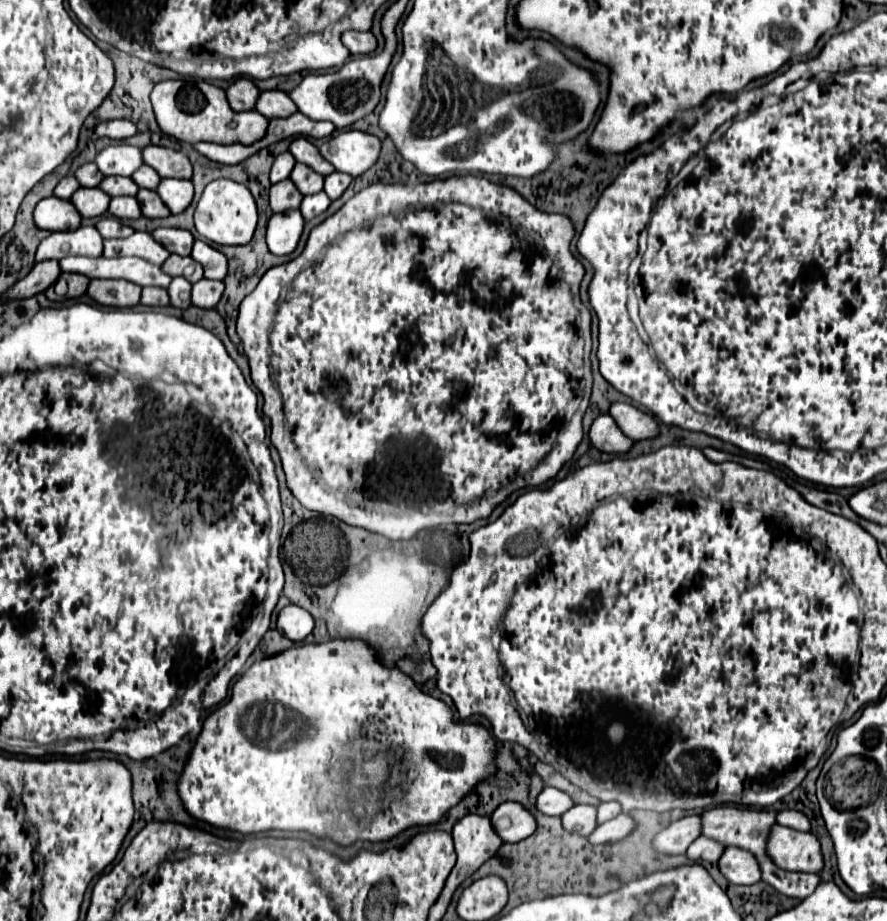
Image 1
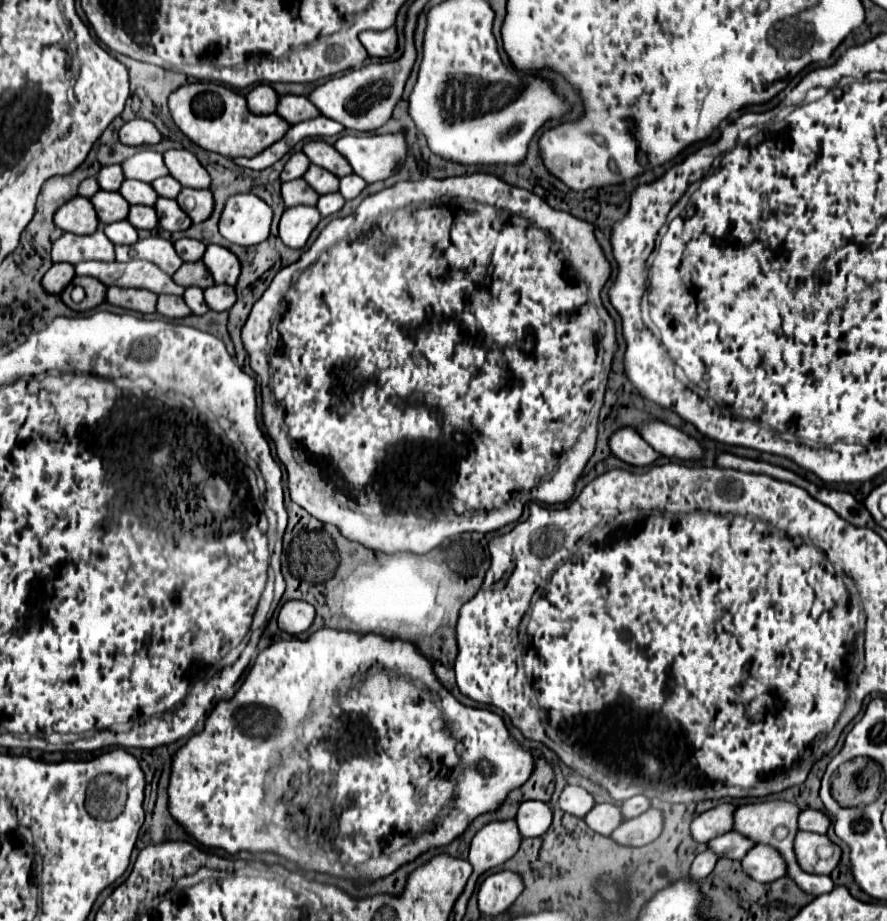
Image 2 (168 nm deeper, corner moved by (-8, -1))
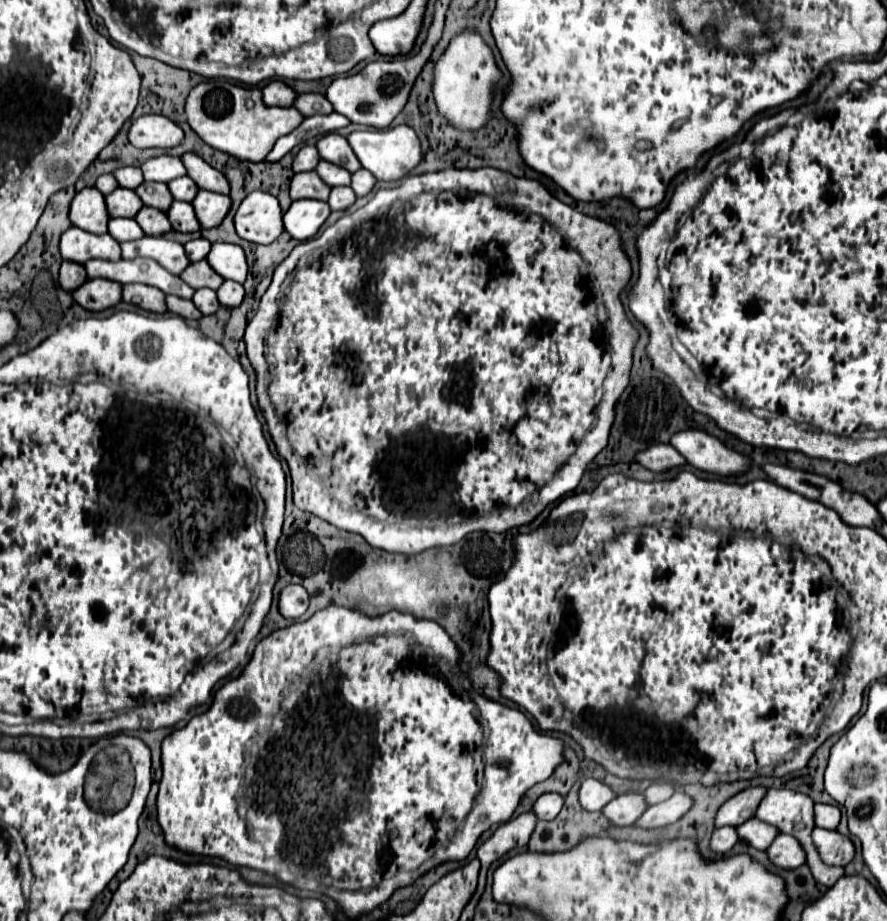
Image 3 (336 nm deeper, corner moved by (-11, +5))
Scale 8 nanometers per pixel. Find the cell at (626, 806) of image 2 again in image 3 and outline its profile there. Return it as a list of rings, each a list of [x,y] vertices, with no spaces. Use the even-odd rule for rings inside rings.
[[[664,782],[664,784],[652,784],[652,786],[648,786],[648,788],[644,790],[644,796],[646,796],[648,804],[658,804],[658,802],[668,800],[674,792],[676,792],[674,784]]]

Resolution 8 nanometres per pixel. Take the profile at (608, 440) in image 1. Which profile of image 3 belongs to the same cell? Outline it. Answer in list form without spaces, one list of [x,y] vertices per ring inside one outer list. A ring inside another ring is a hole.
[[[670,444],[650,446],[644,452],[640,452],[636,456],[636,460],[644,468],[648,468],[652,472],[666,472],[670,468],[676,468],[676,466],[684,466],[686,464],[686,458],[680,452],[676,452],[676,448],[670,446]]]

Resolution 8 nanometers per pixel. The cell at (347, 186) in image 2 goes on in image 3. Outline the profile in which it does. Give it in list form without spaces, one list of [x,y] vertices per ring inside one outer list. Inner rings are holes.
[[[360,168],[358,172],[352,174],[352,190],[356,192],[356,196],[366,196],[374,188],[376,182],[378,180],[364,168]]]

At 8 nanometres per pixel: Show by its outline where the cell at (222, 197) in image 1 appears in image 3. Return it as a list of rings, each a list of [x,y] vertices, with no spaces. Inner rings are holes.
[[[268,192],[248,194],[236,212],[234,224],[240,238],[254,244],[272,244],[284,232],[278,198]]]

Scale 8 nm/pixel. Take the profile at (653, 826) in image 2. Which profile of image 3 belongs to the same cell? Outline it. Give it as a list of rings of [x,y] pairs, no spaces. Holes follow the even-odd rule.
[[[676,792],[672,798],[656,804],[656,806],[650,806],[634,826],[664,828],[664,826],[680,820],[692,808],[692,804],[694,804],[694,800],[688,794]]]

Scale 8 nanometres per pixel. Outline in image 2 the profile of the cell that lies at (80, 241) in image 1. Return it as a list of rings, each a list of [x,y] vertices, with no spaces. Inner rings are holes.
[[[99,228],[97,232],[87,236],[65,232],[59,240],[53,242],[51,258],[53,262],[69,262],[69,264],[77,264],[83,260],[111,262],[115,260],[115,252],[113,252],[113,242]]]

